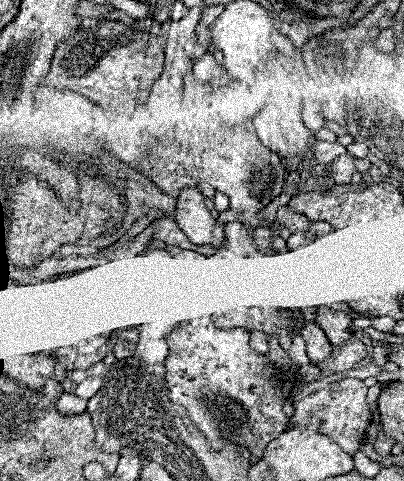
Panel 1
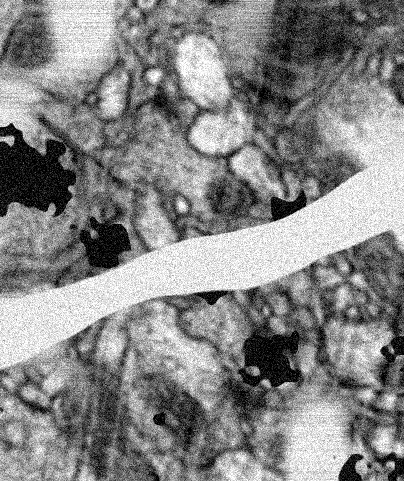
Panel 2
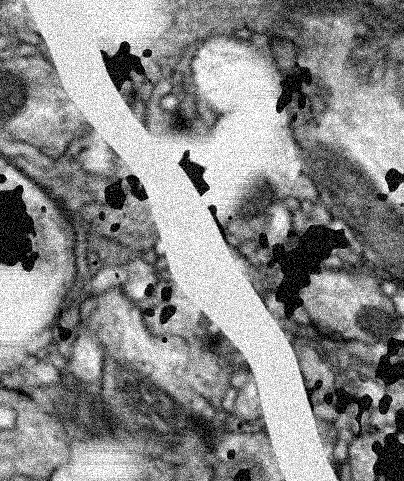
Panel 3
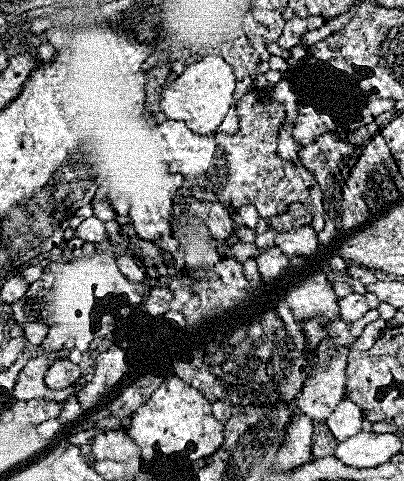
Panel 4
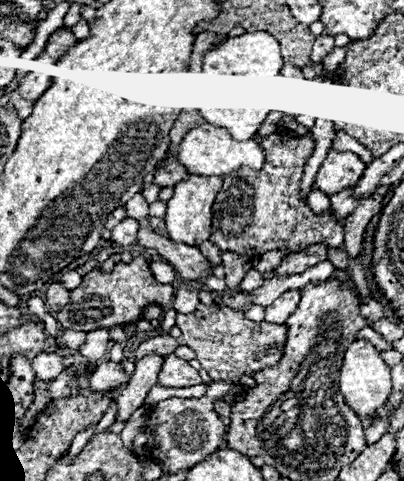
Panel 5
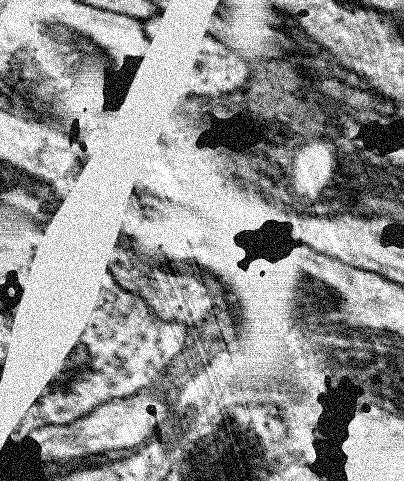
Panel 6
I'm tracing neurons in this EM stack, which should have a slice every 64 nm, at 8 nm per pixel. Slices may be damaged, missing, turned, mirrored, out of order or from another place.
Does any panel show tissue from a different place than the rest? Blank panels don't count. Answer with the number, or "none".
6

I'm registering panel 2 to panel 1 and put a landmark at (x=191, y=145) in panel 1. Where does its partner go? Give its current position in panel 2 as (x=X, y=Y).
(x=152, y=144)

